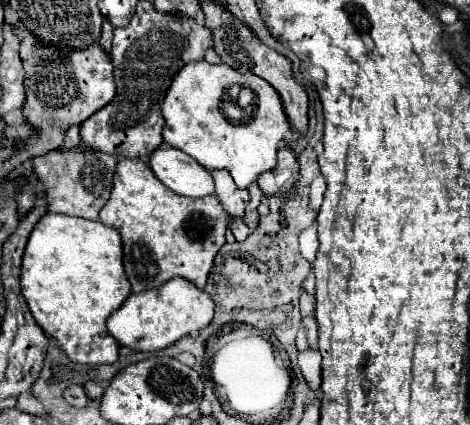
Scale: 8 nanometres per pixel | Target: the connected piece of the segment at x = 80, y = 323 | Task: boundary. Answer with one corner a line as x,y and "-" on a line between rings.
47,213
25,247
21,293
37,325
61,343
69,359
85,365
107,365
119,359
121,345
105,327
107,317
131,295
117,229
101,221

